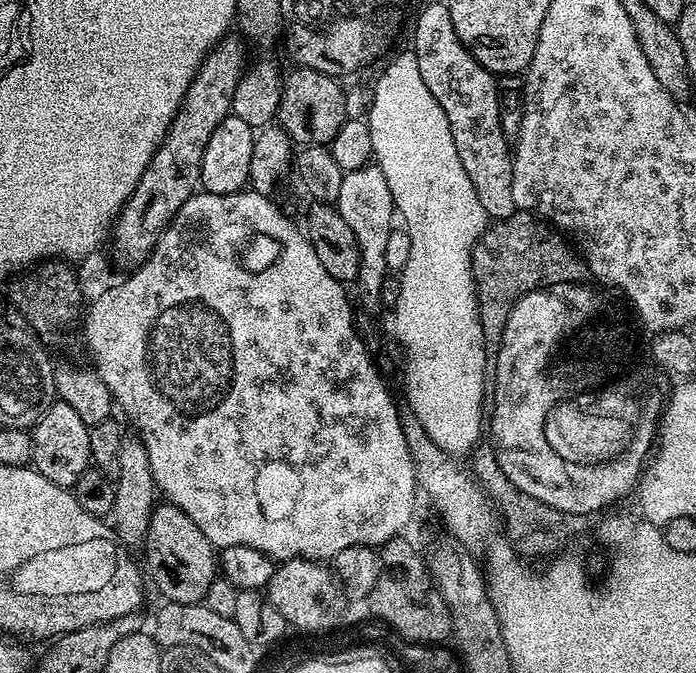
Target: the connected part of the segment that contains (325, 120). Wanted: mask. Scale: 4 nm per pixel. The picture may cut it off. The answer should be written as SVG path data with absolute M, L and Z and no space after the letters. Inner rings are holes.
M296 66L291 70L293 72L289 76L287 73L283 77L280 89L279 127L283 128L293 145L330 145L346 119L341 81L335 76L327 76L309 68Z

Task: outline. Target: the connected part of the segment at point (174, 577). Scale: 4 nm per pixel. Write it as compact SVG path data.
M167 502L155 505L152 521L146 530L142 555L142 564L150 577L151 587L153 584L164 595L163 599L173 604L201 603L213 581L218 578L217 549L208 541L206 534L190 522L187 514Z

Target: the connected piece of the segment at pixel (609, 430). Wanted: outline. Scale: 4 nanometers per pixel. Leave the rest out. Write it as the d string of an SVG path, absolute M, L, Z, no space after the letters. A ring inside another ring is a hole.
M562 400L562 406L556 412L546 414L546 426L541 427L541 436L546 442L550 442L552 456L556 456L566 466L576 467L578 462L586 462L586 470L616 464L620 455L628 451L633 432L633 422L618 422L614 414L605 414L604 418L592 418L586 416L578 406L568 404L566 400ZM552 420L556 420L556 424L552 424Z

